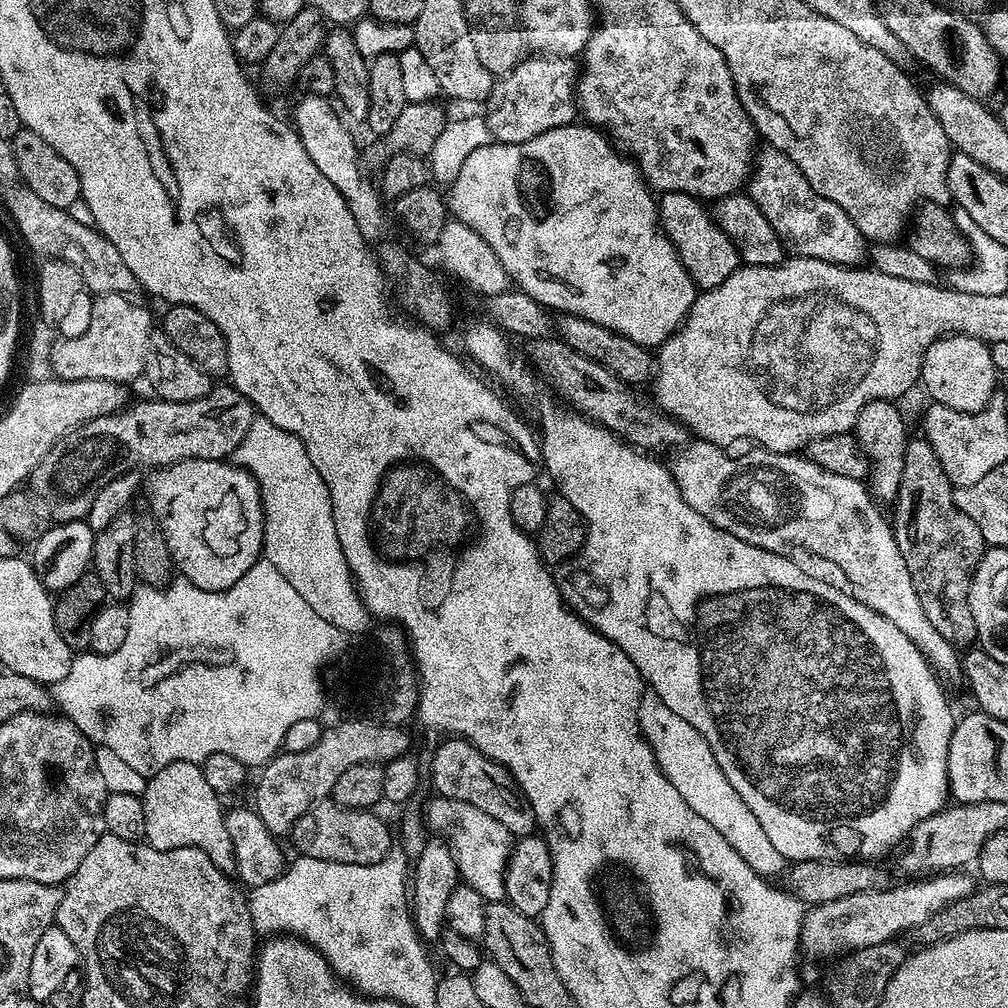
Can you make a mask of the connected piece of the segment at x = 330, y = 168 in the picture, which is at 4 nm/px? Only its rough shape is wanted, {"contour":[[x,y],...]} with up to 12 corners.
{"contour":[[301,95],[294,127],[346,198],[365,240],[388,228],[386,201],[348,128],[322,96]]}

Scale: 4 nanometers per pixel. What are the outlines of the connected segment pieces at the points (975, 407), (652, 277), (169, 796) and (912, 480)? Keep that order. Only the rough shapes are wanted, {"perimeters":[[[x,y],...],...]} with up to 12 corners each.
{"perimeters":[[[941,337],[923,360],[935,403],[980,412],[995,395],[991,347]],[[584,122],[446,188],[511,283],[649,350],[698,295]],[[173,762],[141,796],[145,841],[198,848],[225,875],[235,850],[203,767]],[[927,438],[909,439],[892,533],[938,634],[976,640],[986,545]]]}

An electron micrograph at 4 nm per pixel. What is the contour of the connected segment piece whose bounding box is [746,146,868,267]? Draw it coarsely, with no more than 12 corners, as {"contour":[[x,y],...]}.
{"contour":[[784,152],[757,153],[746,192],[787,255],[844,267],[868,241]]}

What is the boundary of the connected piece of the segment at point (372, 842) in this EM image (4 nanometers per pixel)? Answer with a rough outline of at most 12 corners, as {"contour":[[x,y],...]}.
{"contour":[[332,798],[292,824],[300,856],[377,864],[394,832]]}

